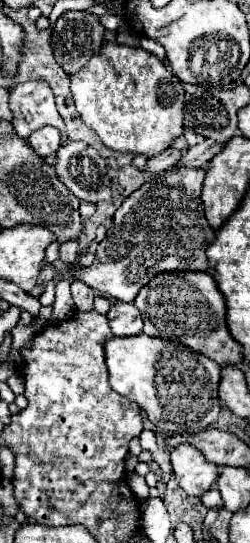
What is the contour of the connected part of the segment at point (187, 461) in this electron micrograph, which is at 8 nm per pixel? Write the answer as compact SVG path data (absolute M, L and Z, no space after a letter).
M179 445L171 449L171 465L179 487L187 495L195 497L211 489L219 475L219 467L209 463L193 445Z

